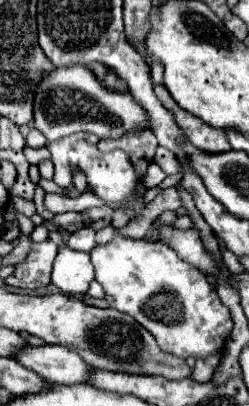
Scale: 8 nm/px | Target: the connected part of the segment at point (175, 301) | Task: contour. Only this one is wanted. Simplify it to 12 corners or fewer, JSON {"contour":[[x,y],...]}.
{"contour":[[167,244],[91,250],[115,308],[179,358],[233,328],[209,280]]}

